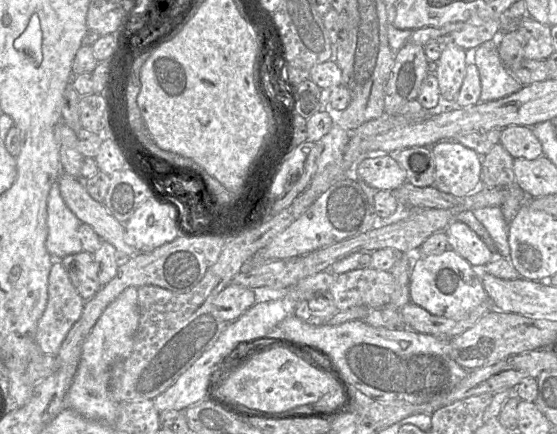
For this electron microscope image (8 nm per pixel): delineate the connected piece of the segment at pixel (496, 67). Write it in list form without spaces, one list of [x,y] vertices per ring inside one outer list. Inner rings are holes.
[[[497,39],[490,40],[471,54],[472,64],[479,70],[481,102],[502,99],[519,91],[523,85],[504,67],[497,49]]]

